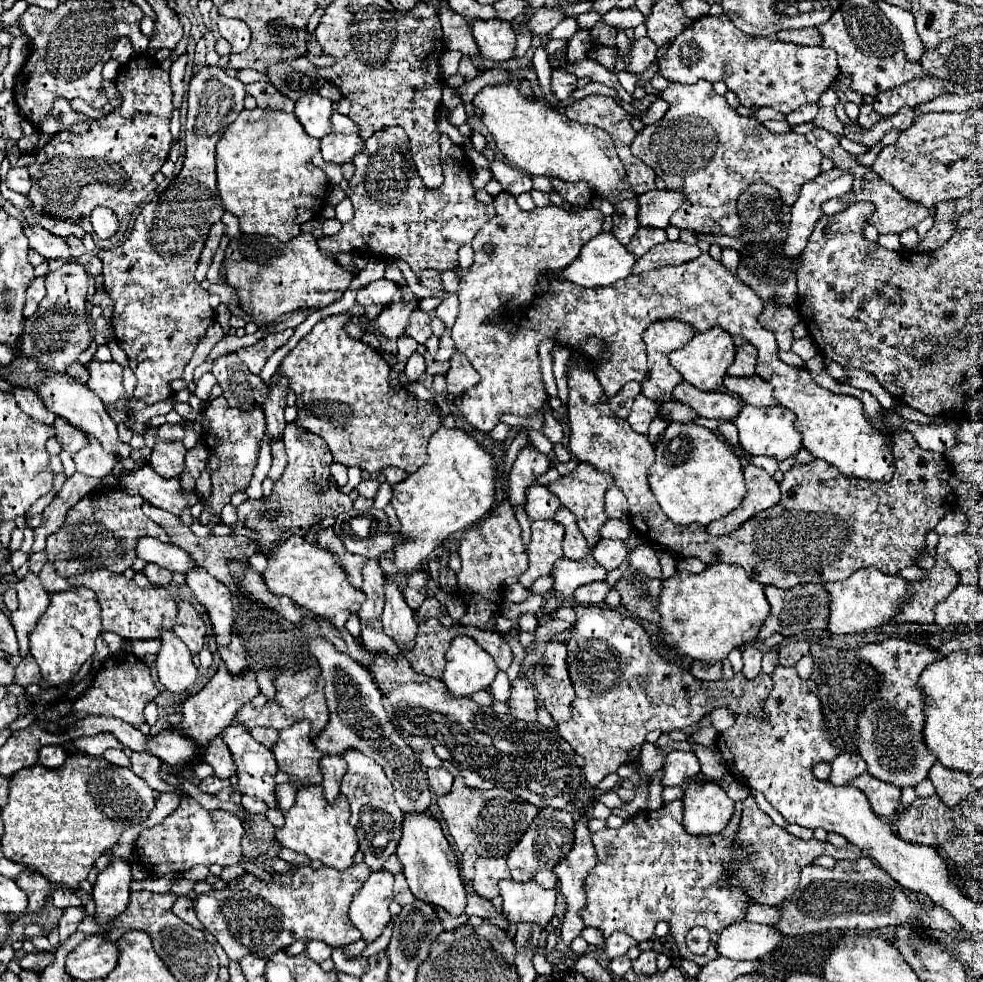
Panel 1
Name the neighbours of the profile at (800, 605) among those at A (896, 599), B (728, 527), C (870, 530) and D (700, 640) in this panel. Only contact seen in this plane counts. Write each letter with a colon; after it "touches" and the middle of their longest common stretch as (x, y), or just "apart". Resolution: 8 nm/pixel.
A: touches (828, 605)
B: apart
C: touches (791, 586)
D: touches (768, 613)

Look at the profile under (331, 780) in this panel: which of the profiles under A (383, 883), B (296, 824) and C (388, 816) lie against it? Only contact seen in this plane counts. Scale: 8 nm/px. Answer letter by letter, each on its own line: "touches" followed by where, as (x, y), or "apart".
A: apart
B: touches (326, 797)
C: touches (344, 773)

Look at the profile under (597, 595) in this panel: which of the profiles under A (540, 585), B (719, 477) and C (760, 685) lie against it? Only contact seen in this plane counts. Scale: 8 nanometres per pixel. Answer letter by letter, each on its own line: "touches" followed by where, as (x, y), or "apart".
A: apart
B: apart
C: touches (589, 605)

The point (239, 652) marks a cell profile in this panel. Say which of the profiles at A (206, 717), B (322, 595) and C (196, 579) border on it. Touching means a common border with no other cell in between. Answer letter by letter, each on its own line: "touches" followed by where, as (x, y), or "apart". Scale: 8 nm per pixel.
A: touches (230, 673)
B: apart
C: touches (230, 641)

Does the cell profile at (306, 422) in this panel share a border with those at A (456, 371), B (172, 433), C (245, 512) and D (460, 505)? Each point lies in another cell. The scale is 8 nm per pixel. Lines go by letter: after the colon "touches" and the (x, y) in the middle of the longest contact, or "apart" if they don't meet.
A: apart
B: apart
C: touches (318, 436)
D: touches (426, 453)

